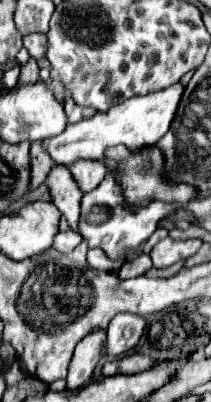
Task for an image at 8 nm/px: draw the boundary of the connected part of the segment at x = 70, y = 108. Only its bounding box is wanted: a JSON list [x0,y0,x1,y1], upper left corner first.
[64,98,96,124]

